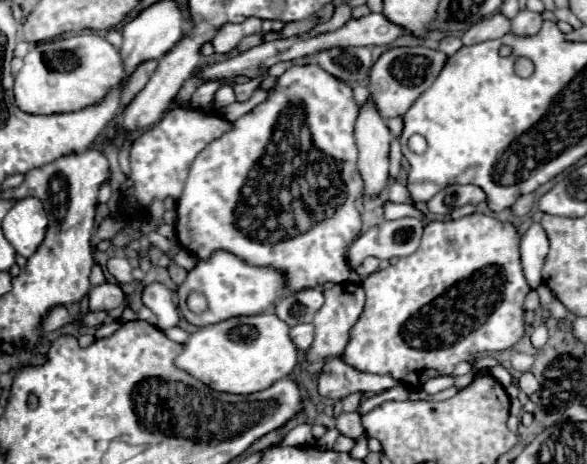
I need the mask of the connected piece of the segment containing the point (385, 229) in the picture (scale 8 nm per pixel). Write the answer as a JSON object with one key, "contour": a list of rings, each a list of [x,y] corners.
{"contour":[[[397,219],[381,221],[361,233],[349,247],[347,261],[355,269],[365,257],[391,259],[411,255],[421,241],[423,225],[417,225],[417,219]]]}

